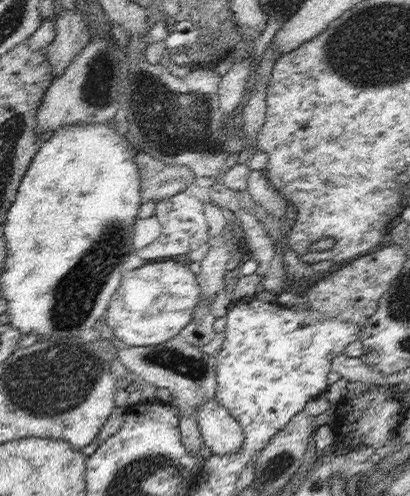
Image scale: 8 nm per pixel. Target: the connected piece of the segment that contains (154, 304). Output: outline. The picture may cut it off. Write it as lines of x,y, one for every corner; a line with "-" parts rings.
167,259
166,262
154,262
132,272
124,272
105,312
105,320
114,338
130,347
138,347
158,345
178,337
192,320
193,312
202,299
198,282
199,277
188,265

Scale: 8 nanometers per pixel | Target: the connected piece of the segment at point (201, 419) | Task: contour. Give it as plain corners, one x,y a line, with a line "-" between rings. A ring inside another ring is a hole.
208,401
198,407
196,419
203,443
213,454
221,456
241,450
245,441
241,424
220,401

